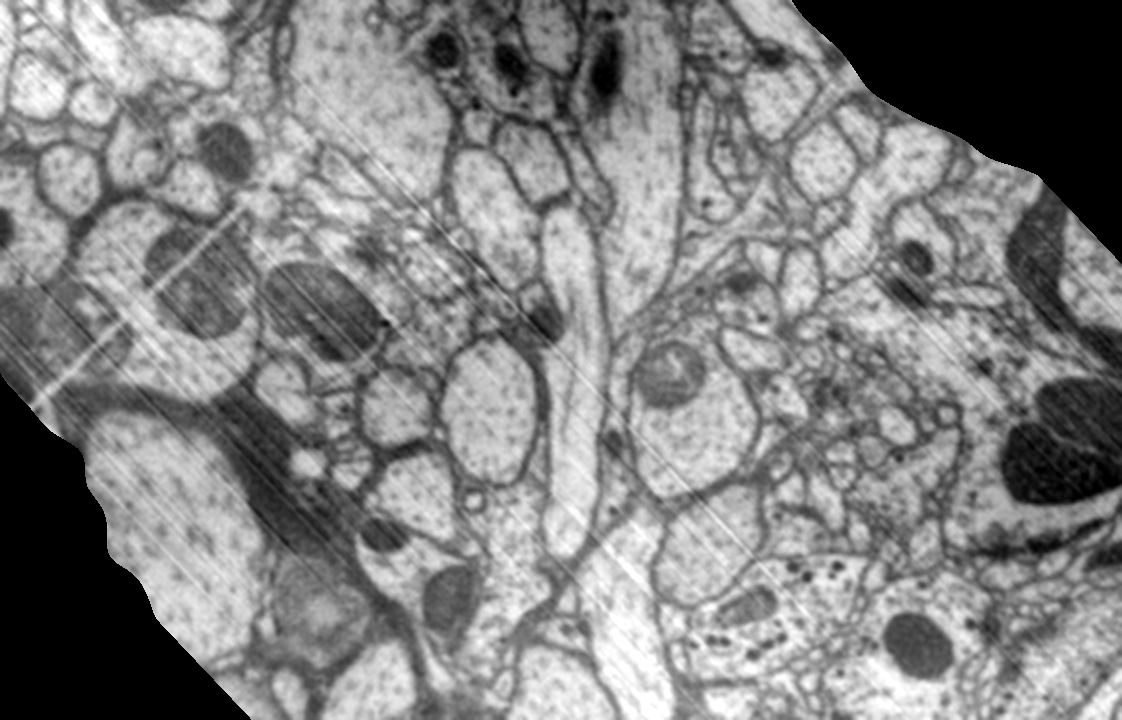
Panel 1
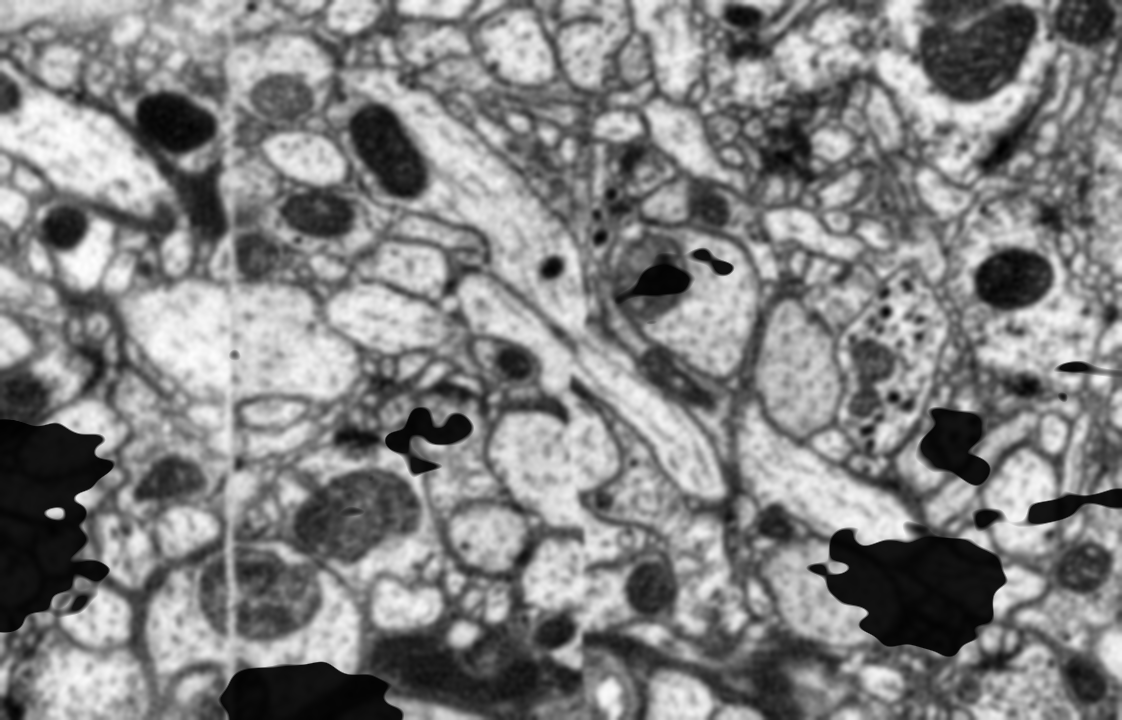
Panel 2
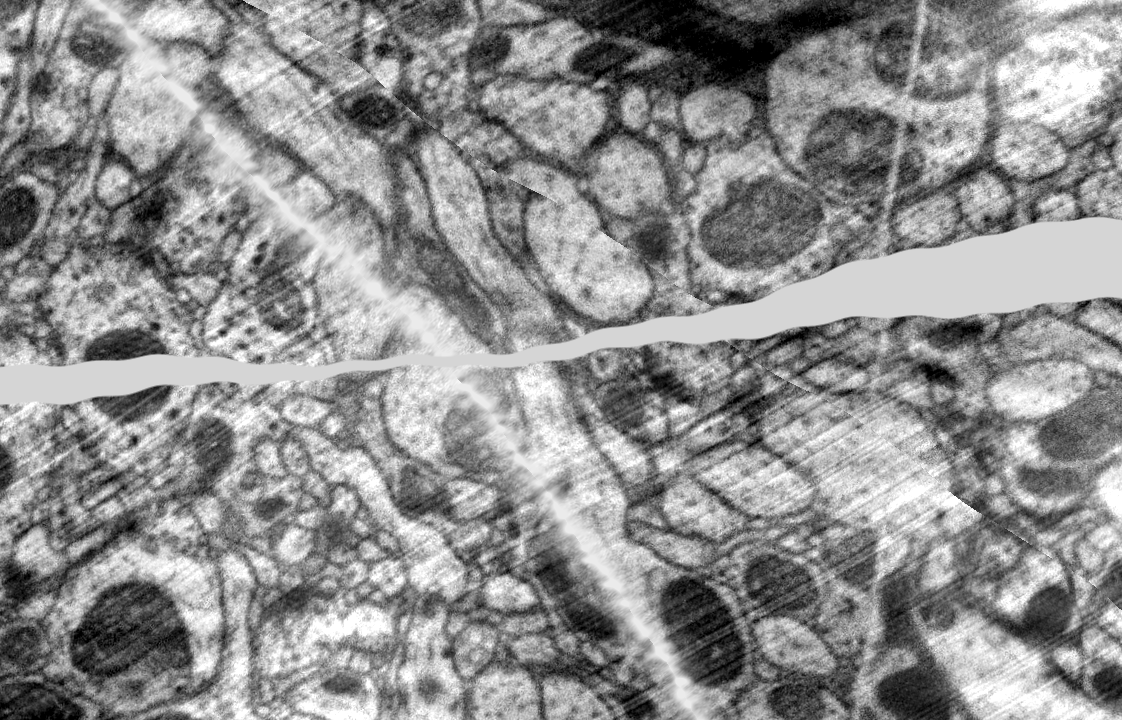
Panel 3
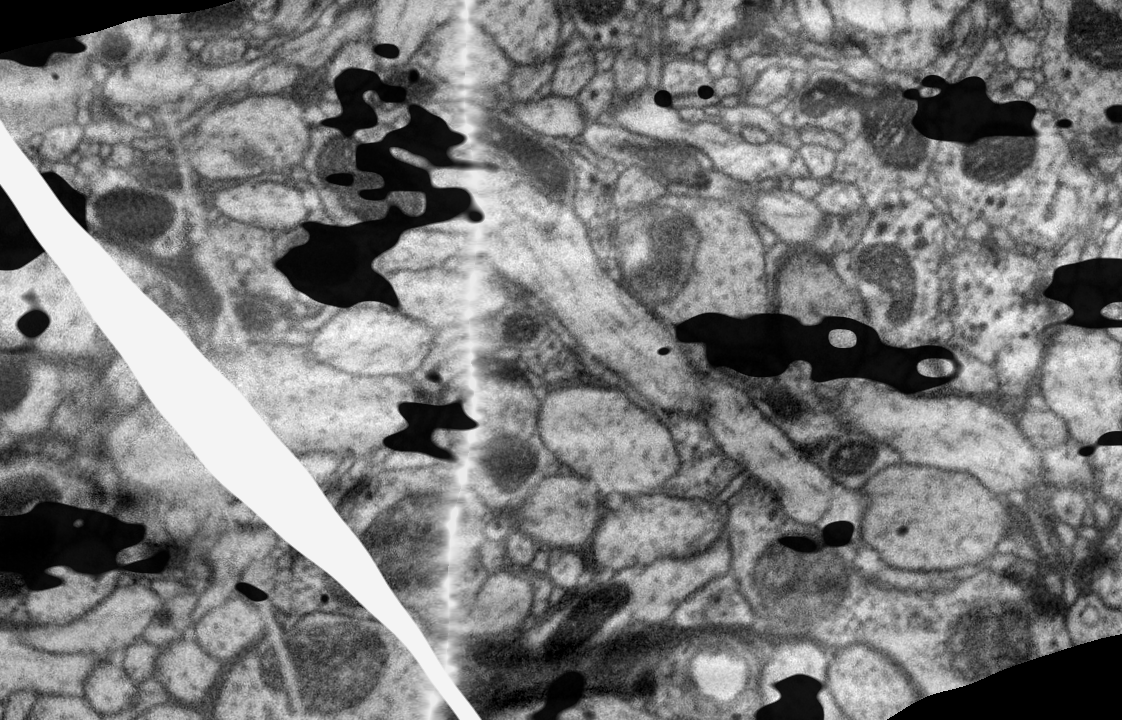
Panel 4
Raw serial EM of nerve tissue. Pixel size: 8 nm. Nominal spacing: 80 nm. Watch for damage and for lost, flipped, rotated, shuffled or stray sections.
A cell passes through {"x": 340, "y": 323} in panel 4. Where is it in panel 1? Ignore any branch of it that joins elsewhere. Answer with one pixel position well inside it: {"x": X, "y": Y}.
{"x": 491, "y": 210}

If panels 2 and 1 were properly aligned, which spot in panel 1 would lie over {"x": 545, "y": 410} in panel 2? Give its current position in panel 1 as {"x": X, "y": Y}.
{"x": 527, "y": 370}

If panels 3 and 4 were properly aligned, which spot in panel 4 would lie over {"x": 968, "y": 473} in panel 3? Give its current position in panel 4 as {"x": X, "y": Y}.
{"x": 97, "y": 468}

